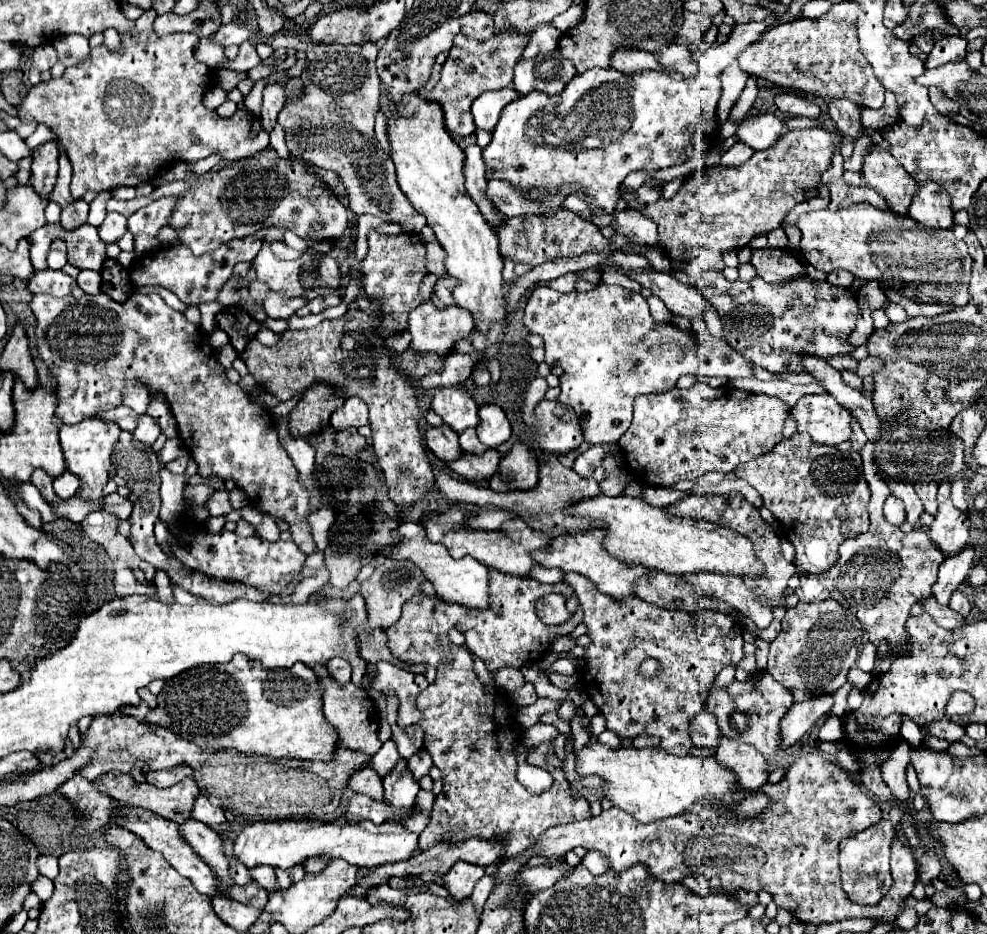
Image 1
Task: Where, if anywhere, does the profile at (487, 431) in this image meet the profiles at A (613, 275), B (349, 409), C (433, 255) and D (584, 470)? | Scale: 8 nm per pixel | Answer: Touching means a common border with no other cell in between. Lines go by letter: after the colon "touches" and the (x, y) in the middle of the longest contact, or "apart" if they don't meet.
A: apart
B: apart
C: apart
D: apart

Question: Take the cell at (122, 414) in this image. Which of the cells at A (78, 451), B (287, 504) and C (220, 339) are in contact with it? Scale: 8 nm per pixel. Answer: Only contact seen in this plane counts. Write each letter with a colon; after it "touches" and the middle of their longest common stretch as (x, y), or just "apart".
A: touches (109, 423)
B: touches (105, 408)
C: apart

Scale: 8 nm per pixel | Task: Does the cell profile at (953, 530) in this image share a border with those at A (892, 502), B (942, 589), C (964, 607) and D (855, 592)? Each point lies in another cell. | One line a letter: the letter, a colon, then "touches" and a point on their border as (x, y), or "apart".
A: apart
B: touches (957, 552)
C: apart
D: touches (935, 542)

